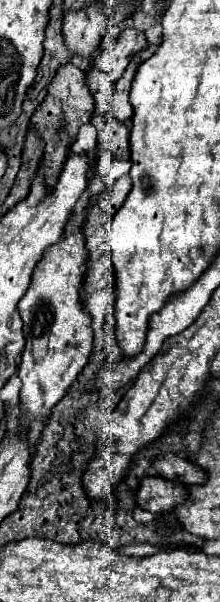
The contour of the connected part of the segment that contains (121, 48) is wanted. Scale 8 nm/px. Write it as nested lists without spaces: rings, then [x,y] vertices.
[[[126,28],[118,36],[116,44],[110,50],[104,50],[94,60],[94,64],[96,64],[96,68],[104,70],[112,80],[118,80],[124,74],[126,66],[130,64],[130,58],[134,58],[134,54],[138,54],[140,50],[144,50],[146,44],[148,42],[146,42],[144,32],[140,32],[136,28]]]

